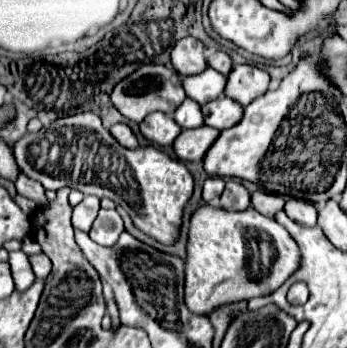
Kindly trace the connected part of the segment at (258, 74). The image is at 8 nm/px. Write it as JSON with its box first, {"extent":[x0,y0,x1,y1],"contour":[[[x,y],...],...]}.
{"extent":[223,65,269,105],"contour":[[[235,65],[227,75],[223,95],[237,101],[239,105],[249,105],[255,97],[263,95],[269,85],[269,75],[251,65]]]}

